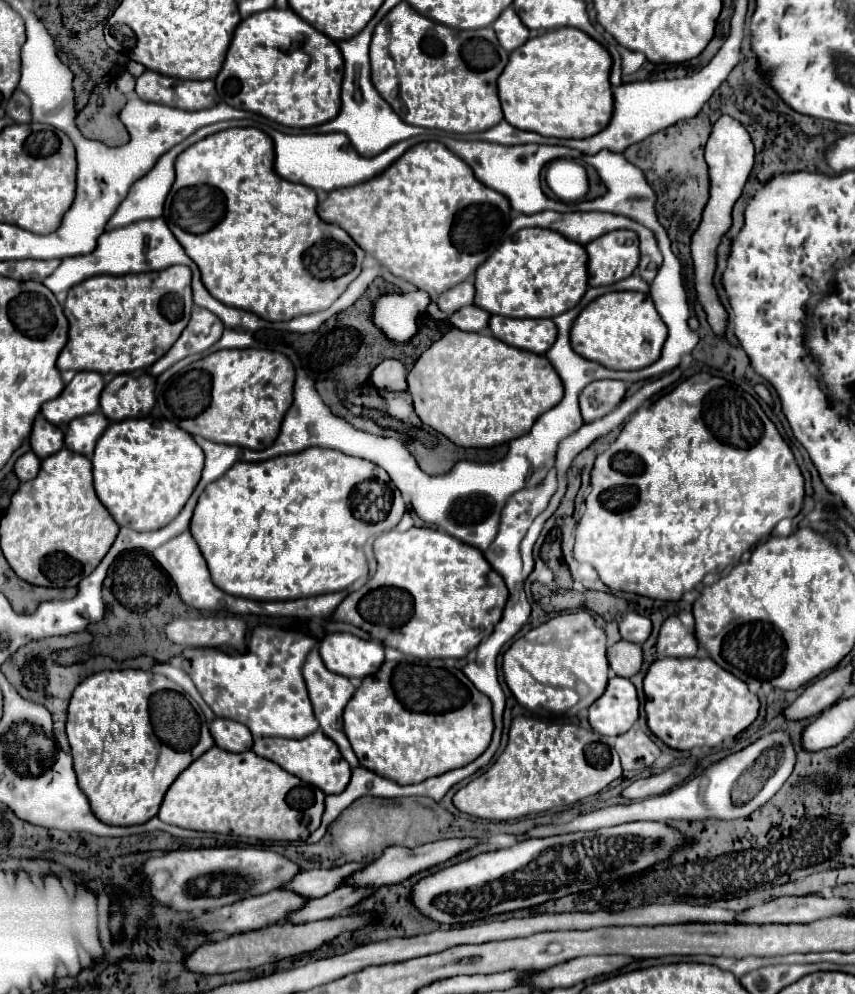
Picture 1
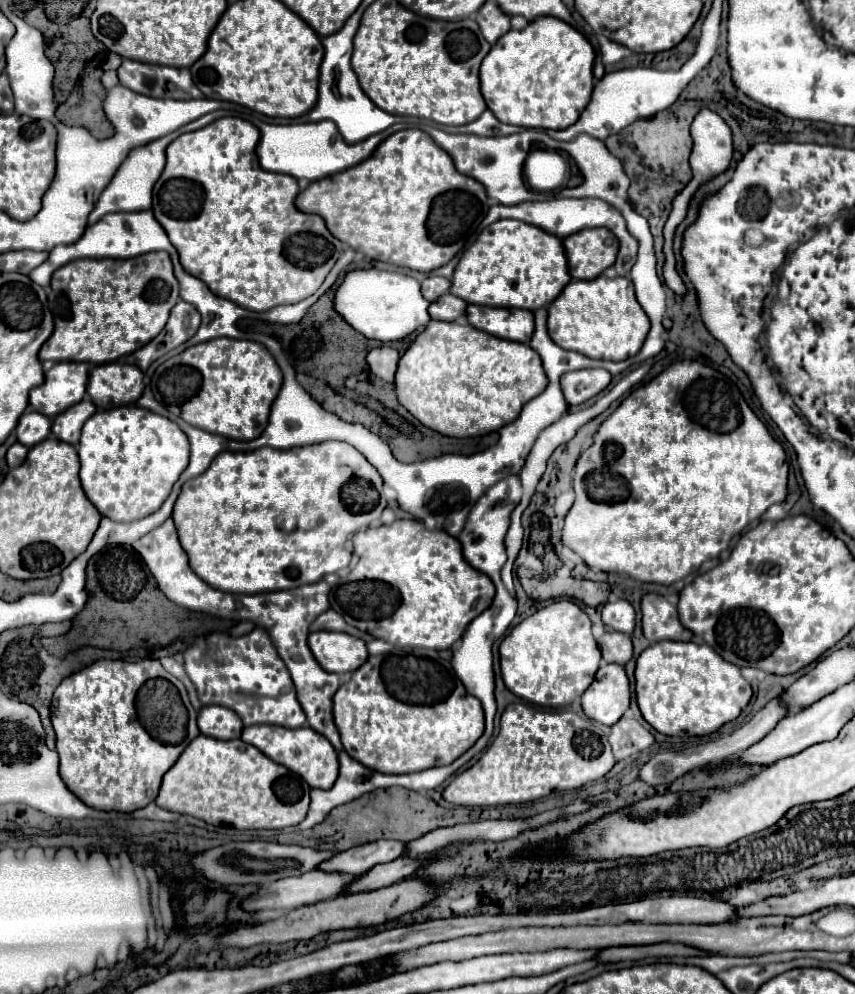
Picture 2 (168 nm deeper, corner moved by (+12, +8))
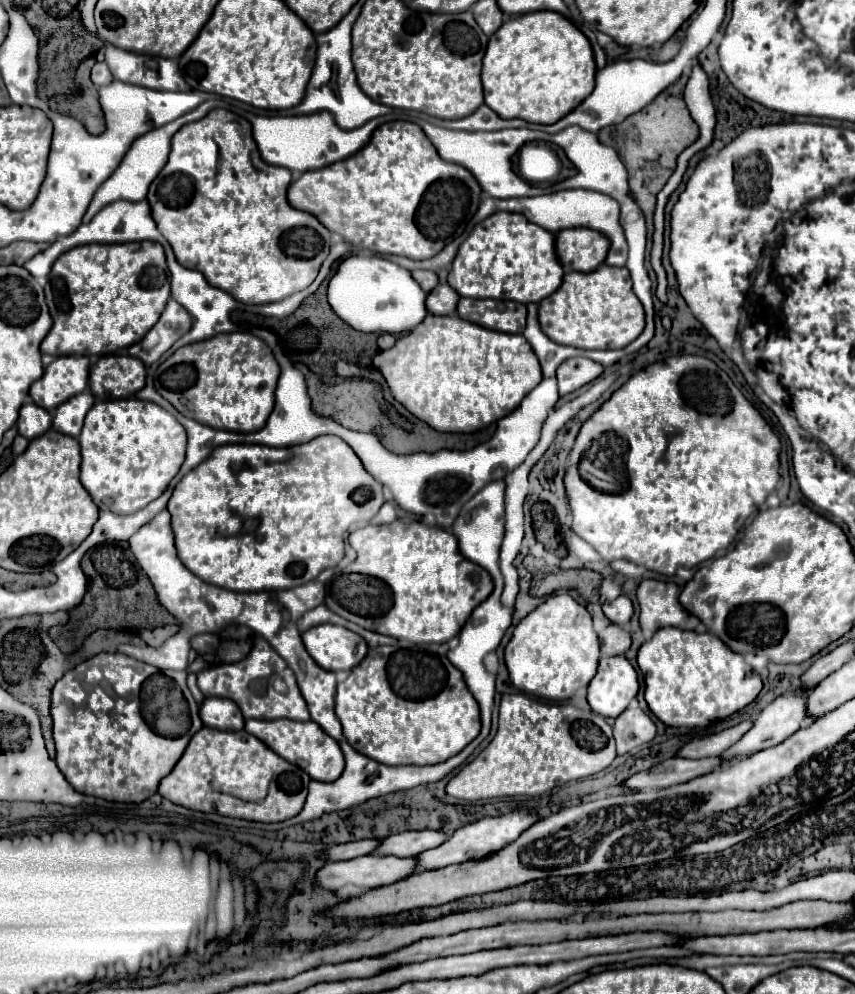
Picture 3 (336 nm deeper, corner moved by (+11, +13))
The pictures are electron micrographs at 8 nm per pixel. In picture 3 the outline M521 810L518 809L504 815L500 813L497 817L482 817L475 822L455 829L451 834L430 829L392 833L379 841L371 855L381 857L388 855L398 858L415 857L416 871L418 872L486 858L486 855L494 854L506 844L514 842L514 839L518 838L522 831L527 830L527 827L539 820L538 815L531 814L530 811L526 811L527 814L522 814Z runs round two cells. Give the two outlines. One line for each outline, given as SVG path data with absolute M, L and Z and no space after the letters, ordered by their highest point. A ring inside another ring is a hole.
M518 809L504 815L500 813L497 817L482 817L475 822L455 829L451 834L448 834L441 846L435 846L435 848L422 851L418 856L415 856L416 871L436 870L461 862L486 858L486 855L494 854L506 844L514 842L514 839L518 838L522 831L527 830L527 827L539 820L538 815L531 814L530 811L526 811L527 814L522 814L521 810Z
M430 829L392 833L379 841L378 846L372 851L371 855L413 858L422 851L441 846L447 837L448 834L443 831Z

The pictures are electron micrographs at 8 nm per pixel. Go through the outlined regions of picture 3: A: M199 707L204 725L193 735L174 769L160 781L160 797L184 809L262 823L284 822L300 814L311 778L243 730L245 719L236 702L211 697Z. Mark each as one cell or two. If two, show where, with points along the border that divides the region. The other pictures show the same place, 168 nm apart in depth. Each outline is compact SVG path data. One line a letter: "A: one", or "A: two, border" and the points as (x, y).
A: two, border (203, 726), (230, 731), (242, 730)

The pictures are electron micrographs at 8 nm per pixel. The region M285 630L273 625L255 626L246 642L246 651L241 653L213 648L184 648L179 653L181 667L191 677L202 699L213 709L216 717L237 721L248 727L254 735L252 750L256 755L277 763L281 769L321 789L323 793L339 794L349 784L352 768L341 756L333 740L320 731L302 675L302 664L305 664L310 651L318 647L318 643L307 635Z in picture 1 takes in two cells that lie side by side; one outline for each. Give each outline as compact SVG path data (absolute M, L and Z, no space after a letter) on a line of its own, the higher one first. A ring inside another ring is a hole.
M260 624L250 631L246 651L228 652L213 648L184 648L180 653L181 667L191 677L195 687L205 699L208 707L218 718L237 721L248 727L254 738L281 737L302 739L320 730L319 721L314 715L312 703L307 695L302 664L313 648L318 647L316 639L307 635L297 635L281 627Z
M320 730L302 739L261 737L254 738L252 750L256 755L277 763L291 775L296 775L305 783L310 783L326 794L339 794L349 784L352 768L339 752L339 747Z

